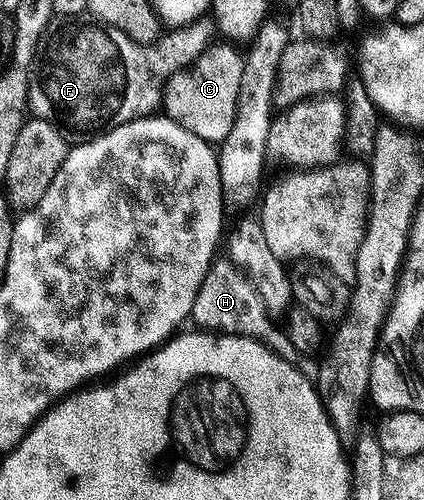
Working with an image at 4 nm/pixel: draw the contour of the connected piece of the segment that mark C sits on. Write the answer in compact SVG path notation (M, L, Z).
M223 46L227 47L221 48L219 52L215 52L215 49L208 50L190 67L178 71L163 88L161 100L166 118L189 129L189 133L197 133L197 137L212 145L222 144L223 139L229 137L229 129L233 129L239 100L239 82L243 72L240 52L238 55L234 46Z

